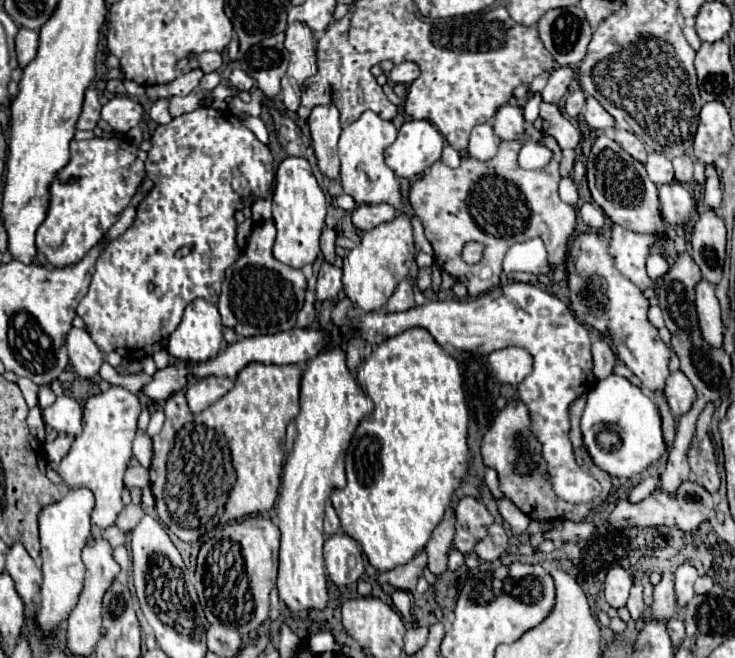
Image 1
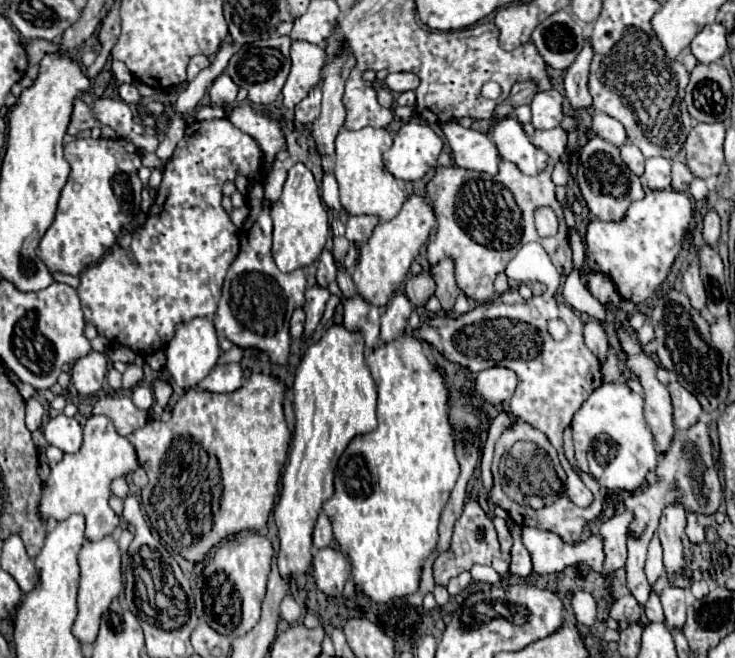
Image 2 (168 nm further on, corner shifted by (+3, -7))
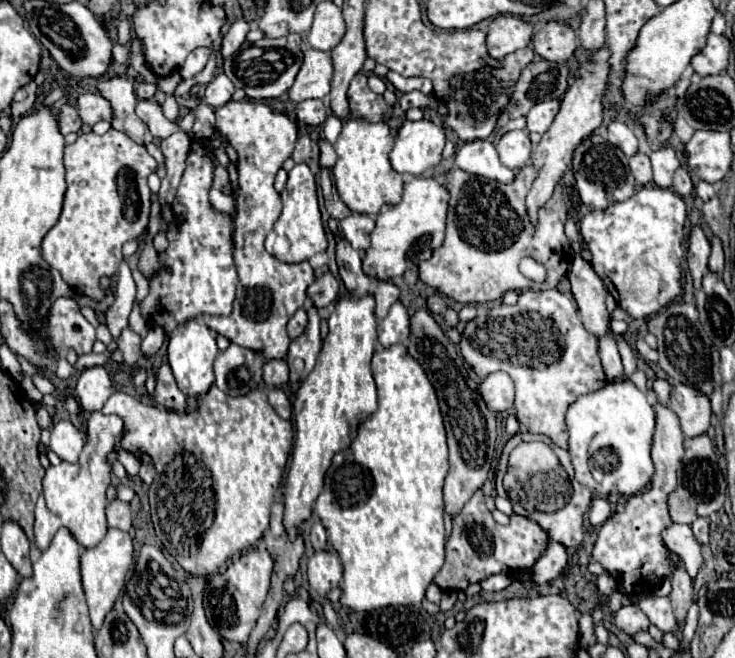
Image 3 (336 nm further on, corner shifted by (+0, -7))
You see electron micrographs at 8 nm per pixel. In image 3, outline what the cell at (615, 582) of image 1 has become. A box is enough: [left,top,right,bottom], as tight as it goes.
[615,605,649,635]

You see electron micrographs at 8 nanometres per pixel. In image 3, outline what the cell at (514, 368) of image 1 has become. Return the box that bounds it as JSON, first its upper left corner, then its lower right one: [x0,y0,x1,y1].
[479,371,515,413]

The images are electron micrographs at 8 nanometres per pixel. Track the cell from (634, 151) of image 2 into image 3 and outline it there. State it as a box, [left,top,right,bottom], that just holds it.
[629,151,651,185]

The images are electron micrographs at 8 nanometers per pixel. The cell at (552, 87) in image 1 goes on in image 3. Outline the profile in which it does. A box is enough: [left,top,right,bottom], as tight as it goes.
[527,99,559,135]

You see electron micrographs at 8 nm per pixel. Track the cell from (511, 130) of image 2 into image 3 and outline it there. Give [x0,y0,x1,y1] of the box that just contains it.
[497,129,531,171]

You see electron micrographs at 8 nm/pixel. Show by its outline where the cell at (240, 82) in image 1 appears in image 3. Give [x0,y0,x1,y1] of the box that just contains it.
[205,73,235,107]

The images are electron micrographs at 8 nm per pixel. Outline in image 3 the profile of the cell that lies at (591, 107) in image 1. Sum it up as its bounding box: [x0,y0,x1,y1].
[607,121,637,157]

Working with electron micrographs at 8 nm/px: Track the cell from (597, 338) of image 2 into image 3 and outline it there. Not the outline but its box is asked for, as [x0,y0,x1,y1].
[567,255,609,339]

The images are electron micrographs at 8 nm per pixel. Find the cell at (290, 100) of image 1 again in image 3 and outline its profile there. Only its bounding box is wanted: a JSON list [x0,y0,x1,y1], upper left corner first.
[289,49,331,103]

